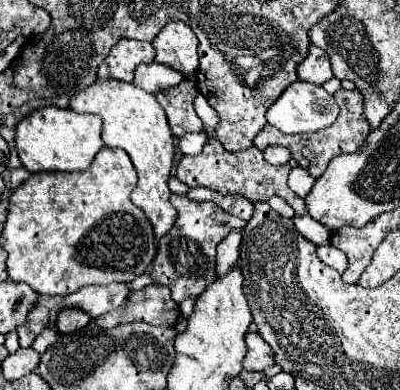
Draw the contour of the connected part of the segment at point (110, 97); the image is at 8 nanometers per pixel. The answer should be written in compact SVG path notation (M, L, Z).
M95 81L85 91L79 91L71 97L71 109L79 113L93 113L103 119L103 141L107 147L125 149L135 165L139 175L139 183L131 193L131 201L143 209L145 217L153 225L155 241L159 241L177 221L177 209L171 205L169 197L169 173L175 157L175 137L167 123L163 107L157 103L153 95L141 91L131 83L121 81Z

